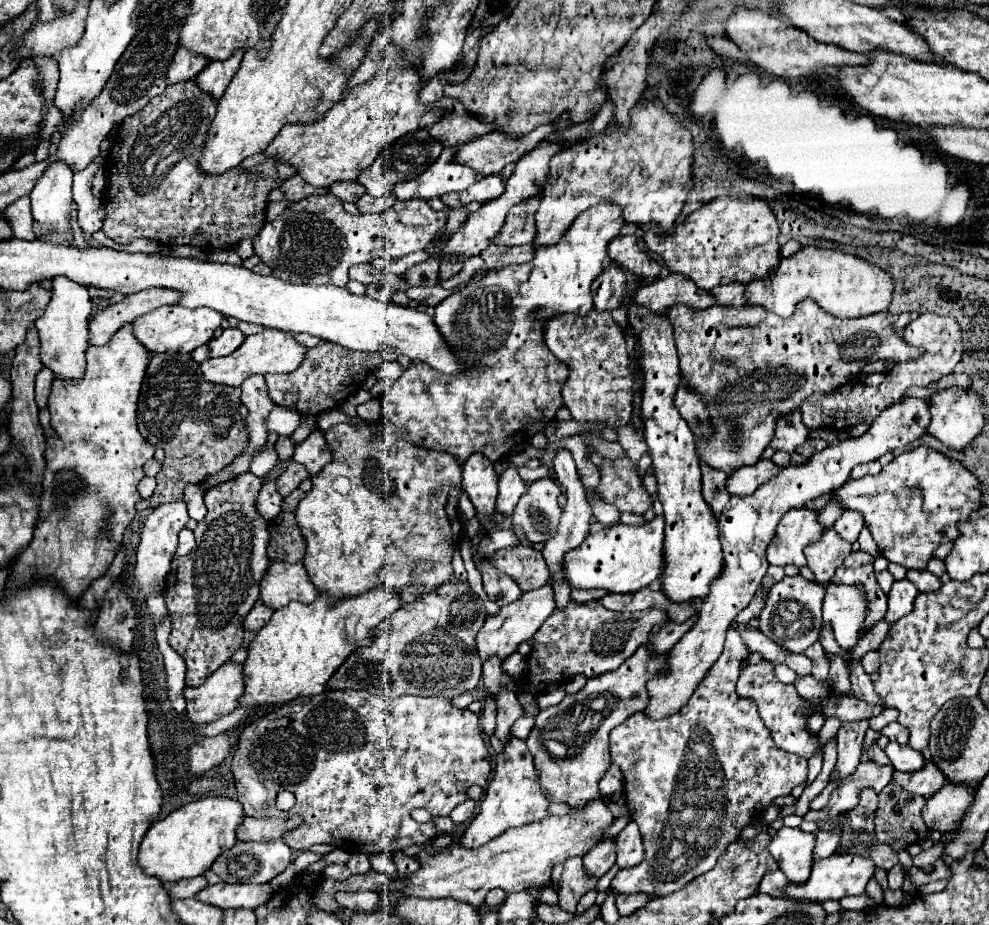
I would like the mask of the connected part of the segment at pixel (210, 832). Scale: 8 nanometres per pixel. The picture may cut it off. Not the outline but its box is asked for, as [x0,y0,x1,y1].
[139,796,243,882]

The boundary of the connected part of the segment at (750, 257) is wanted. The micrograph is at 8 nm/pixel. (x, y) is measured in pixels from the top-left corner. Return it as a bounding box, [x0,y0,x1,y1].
[663,192,781,290]

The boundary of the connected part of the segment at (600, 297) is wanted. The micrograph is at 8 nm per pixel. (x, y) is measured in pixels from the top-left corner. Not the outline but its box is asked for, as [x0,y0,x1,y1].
[591,262,627,310]

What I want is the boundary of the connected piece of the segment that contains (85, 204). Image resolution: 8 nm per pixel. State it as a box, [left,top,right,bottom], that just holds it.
[73,154,105,234]

